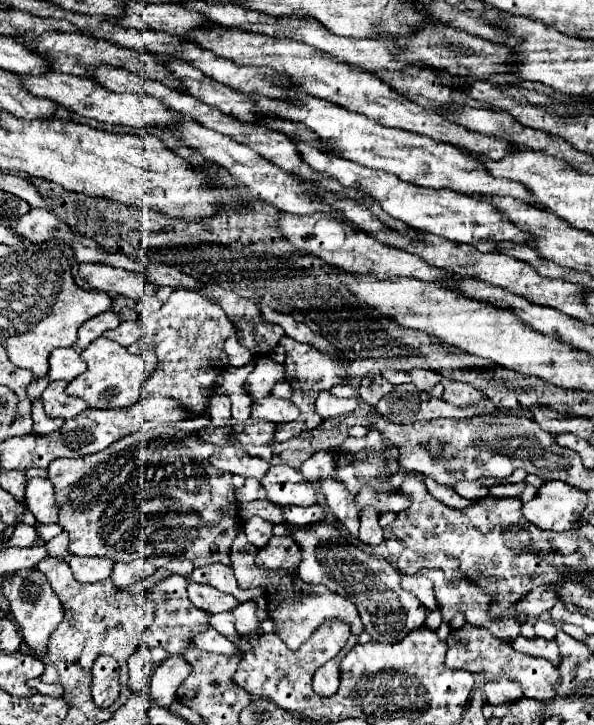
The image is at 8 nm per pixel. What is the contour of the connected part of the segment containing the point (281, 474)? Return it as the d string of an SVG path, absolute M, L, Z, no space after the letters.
M272 465L260 483L268 493L268 501L276 505L308 507L316 503L310 481L304 481L304 475L290 465Z

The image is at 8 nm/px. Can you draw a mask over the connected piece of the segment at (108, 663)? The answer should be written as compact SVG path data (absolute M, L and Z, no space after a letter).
M102 655L92 667L92 697L98 707L110 707L118 699L118 661Z

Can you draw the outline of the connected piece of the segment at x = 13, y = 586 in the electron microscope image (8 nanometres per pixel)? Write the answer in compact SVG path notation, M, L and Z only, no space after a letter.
M38 569L20 571L10 583L8 581L2 583L2 591L4 591L4 597L10 601L10 611L22 631L26 645L34 651L34 657L42 659L44 649L48 647L48 637L54 633L54 629L60 625L60 621L64 617L64 609L60 605L60 599L56 597L56 593L52 593L48 579Z

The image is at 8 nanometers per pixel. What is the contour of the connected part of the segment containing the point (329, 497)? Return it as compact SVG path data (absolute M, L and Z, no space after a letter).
M324 481L322 491L330 513L350 533L350 537L356 537L360 515L358 515L358 509L354 507L354 495L338 481Z

